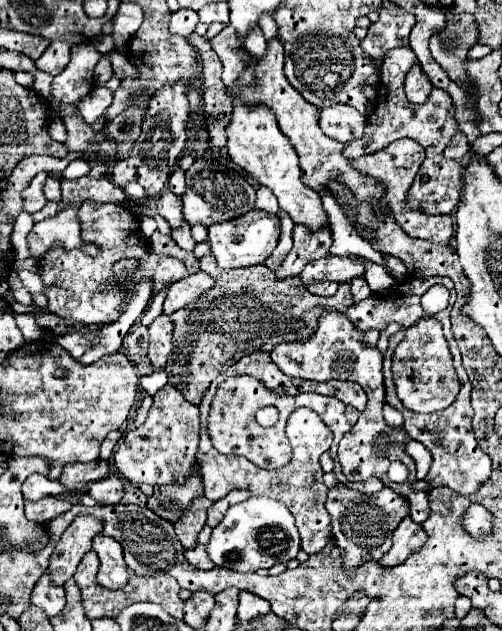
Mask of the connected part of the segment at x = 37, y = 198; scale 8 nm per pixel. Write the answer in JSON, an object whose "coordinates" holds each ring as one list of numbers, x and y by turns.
{"coordinates":[[37,173,37,177,33,177,31,185,25,189,25,193,23,193,25,211,35,213,35,211,39,211,39,209,47,203,47,199,45,199,45,195,43,195,45,179,47,179,47,175,45,175,45,173]]}

